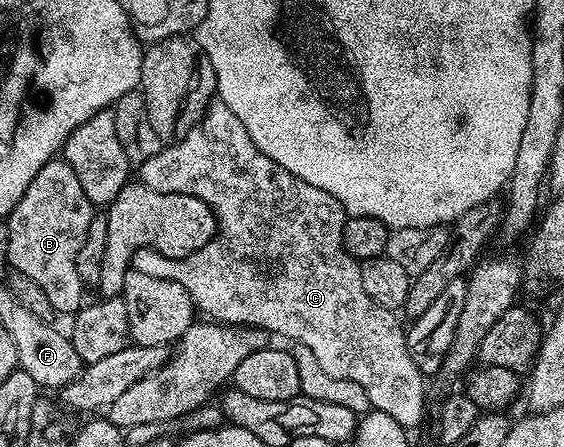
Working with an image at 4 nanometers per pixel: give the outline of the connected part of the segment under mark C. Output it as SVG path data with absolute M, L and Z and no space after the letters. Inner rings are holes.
M217 99L211 101L206 109L206 114L202 116L202 121L196 123L196 127L192 127L192 131L188 131L173 143L167 144L156 155L152 155L152 159L148 159L140 166L140 173L142 173L140 174L142 184L152 187L152 191L192 195L196 199L204 199L204 203L208 203L208 207L218 220L218 235L196 254L196 259L175 260L173 262L174 269L161 269L158 266L167 264L168 258L154 247L136 251L136 255L132 255L130 260L130 268L139 269L143 275L152 275L152 279L172 279L180 282L185 282L186 276L191 272L188 288L197 308L201 312L203 309L206 312L203 314L209 320L224 325L251 325L254 329L265 329L270 335L279 333L280 336L287 337L290 343L308 347L314 352L316 360L319 361L320 367L327 375L333 375L336 379L352 379L356 383L360 383L360 387L364 387L365 393L368 394L371 406L377 412L392 415L392 419L396 419L396 423L400 423L408 431L413 430L413 425L421 423L422 412L426 409L426 401L421 397L421 381L424 381L424 375L418 370L416 363L412 363L412 355L406 346L406 329L398 322L399 314L395 310L386 309L380 303L376 303L376 299L372 299L372 295L368 295L368 291L364 291L364 279L360 279L362 266L355 261L352 255L348 255L348 251L344 247L342 232L348 214L345 207L335 197L328 195L328 191L320 191L320 187L312 187L312 183L304 183L296 175L284 171L284 167L280 167L275 161L268 159L268 155L264 155L264 151L260 151L256 147L256 143L252 143L252 135L248 135L244 123L240 123L240 119L236 119L236 115L232 115L232 111L228 111L226 104Z

